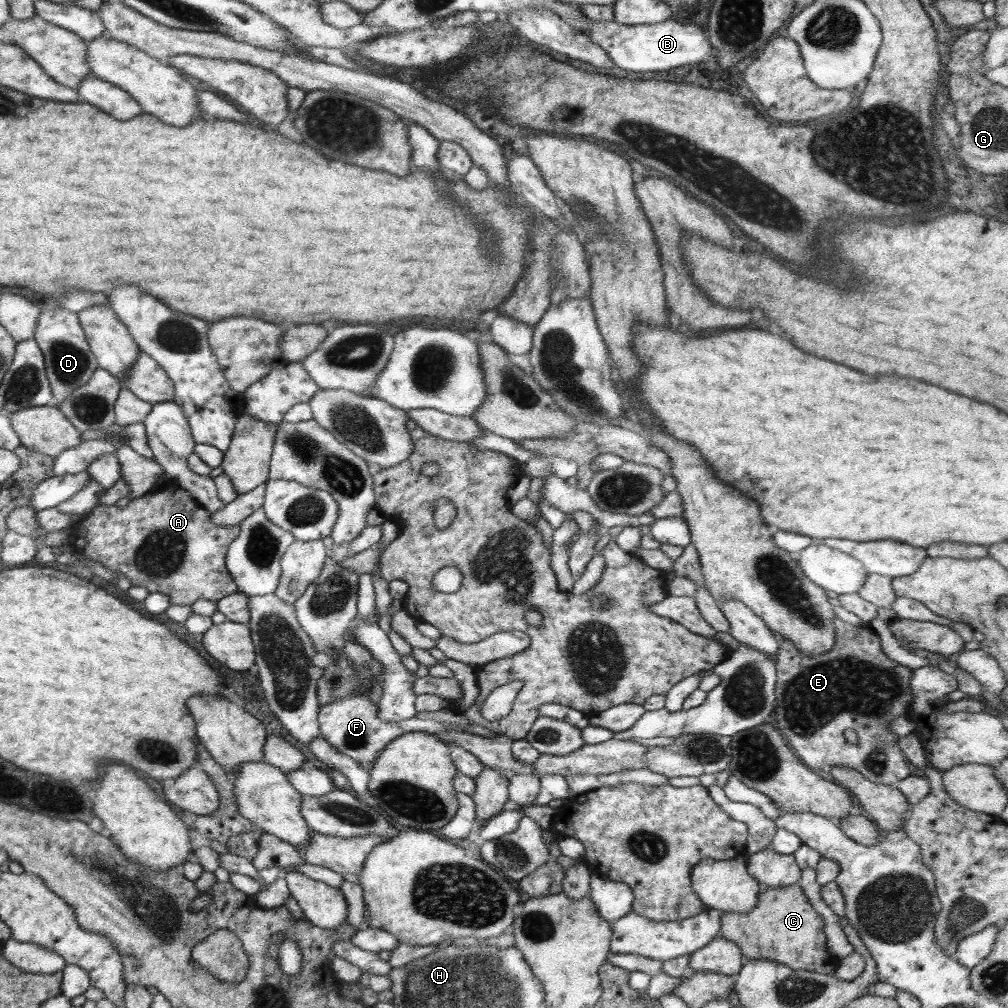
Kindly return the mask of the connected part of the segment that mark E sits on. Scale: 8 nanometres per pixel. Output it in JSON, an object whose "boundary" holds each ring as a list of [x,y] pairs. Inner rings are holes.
{"boundary":[[[836,616],[834,624],[836,635],[834,646],[828,652],[815,654],[814,656],[803,654],[803,652],[800,652],[787,638],[781,638],[781,643],[775,660],[777,668],[777,683],[775,686],[775,709],[773,710],[772,717],[776,719],[776,728],[778,728],[779,734],[784,738],[785,744],[800,758],[802,763],[807,765],[808,768],[816,768],[816,770],[820,770],[820,767],[829,768],[830,766],[853,768],[860,772],[866,780],[872,781],[872,783],[893,786],[898,781],[911,776],[910,769],[908,769],[908,762],[906,762],[907,758],[897,745],[897,739],[899,739],[899,736],[892,733],[890,726],[891,721],[897,720],[897,718],[901,716],[910,716],[909,710],[911,709],[913,692],[911,691],[909,684],[912,676],[912,669],[896,663],[896,661],[890,659],[882,651],[882,648],[880,647],[880,639],[869,624],[863,626],[852,626]],[[846,730],[854,730],[854,732],[856,732],[856,736],[858,736],[858,743],[856,743],[856,745],[848,744],[846,737],[844,737],[844,732],[846,732]]]}

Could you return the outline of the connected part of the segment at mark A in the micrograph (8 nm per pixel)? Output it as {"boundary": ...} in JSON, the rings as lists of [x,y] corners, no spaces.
{"boundary":[[[167,479],[159,488],[140,498],[131,499],[124,508],[106,504],[96,506],[84,518],[72,523],[70,540],[82,555],[121,572],[130,580],[131,586],[144,586],[148,593],[161,592],[169,596],[171,604],[192,605],[199,598],[217,602],[223,596],[239,591],[225,563],[228,546],[239,535],[239,531],[233,527],[216,526],[210,516],[212,514],[200,506],[195,497]]]}

